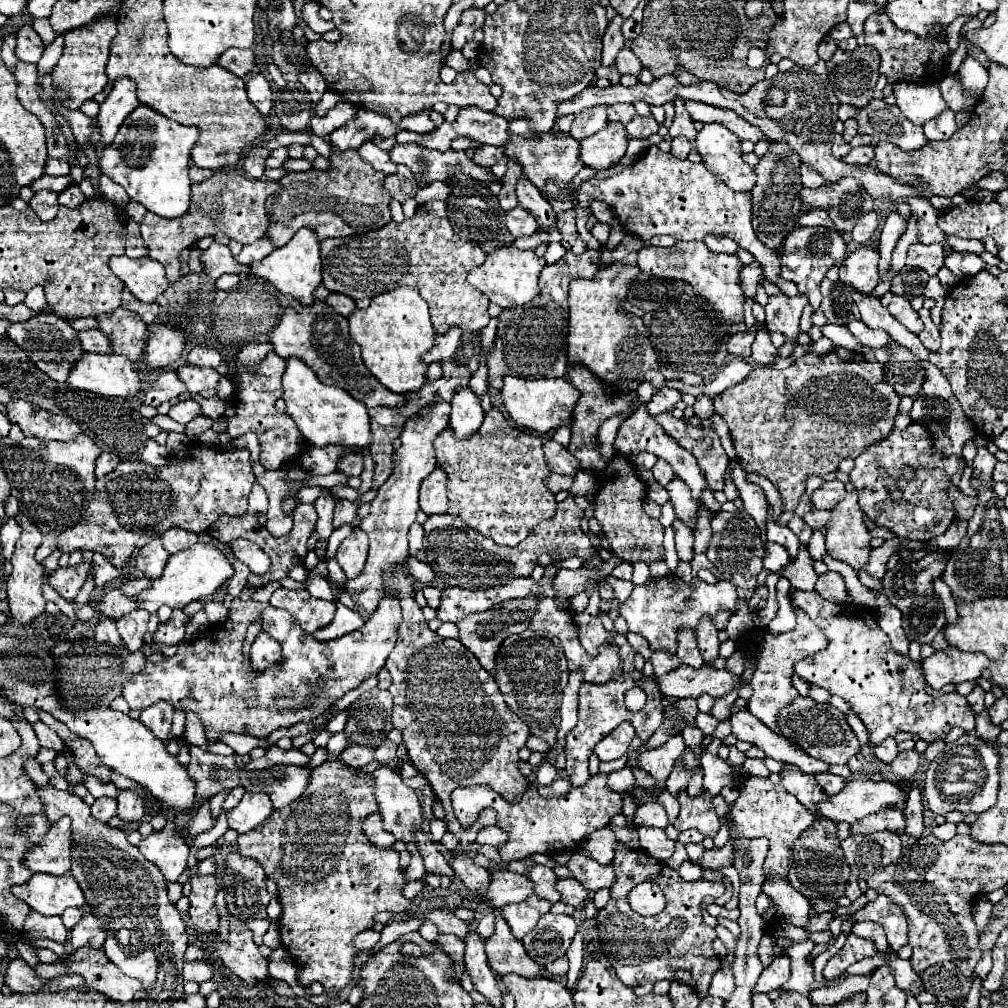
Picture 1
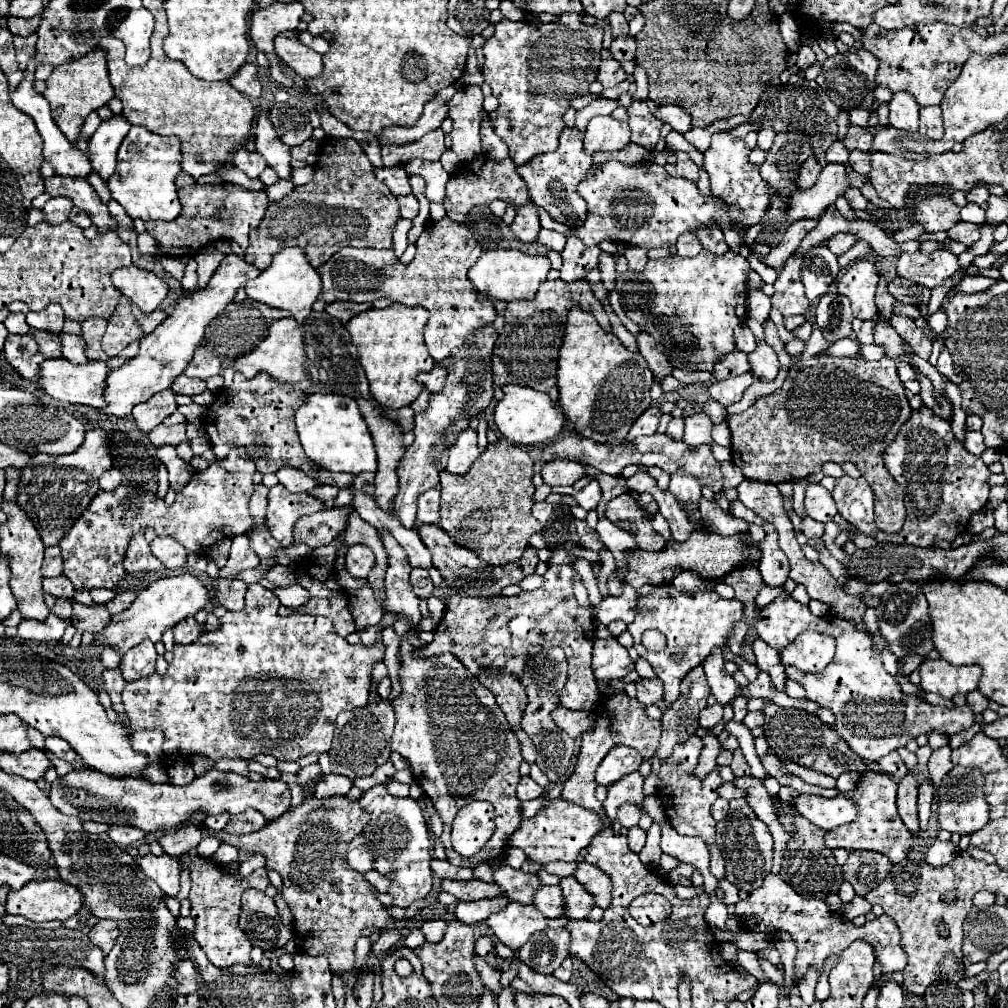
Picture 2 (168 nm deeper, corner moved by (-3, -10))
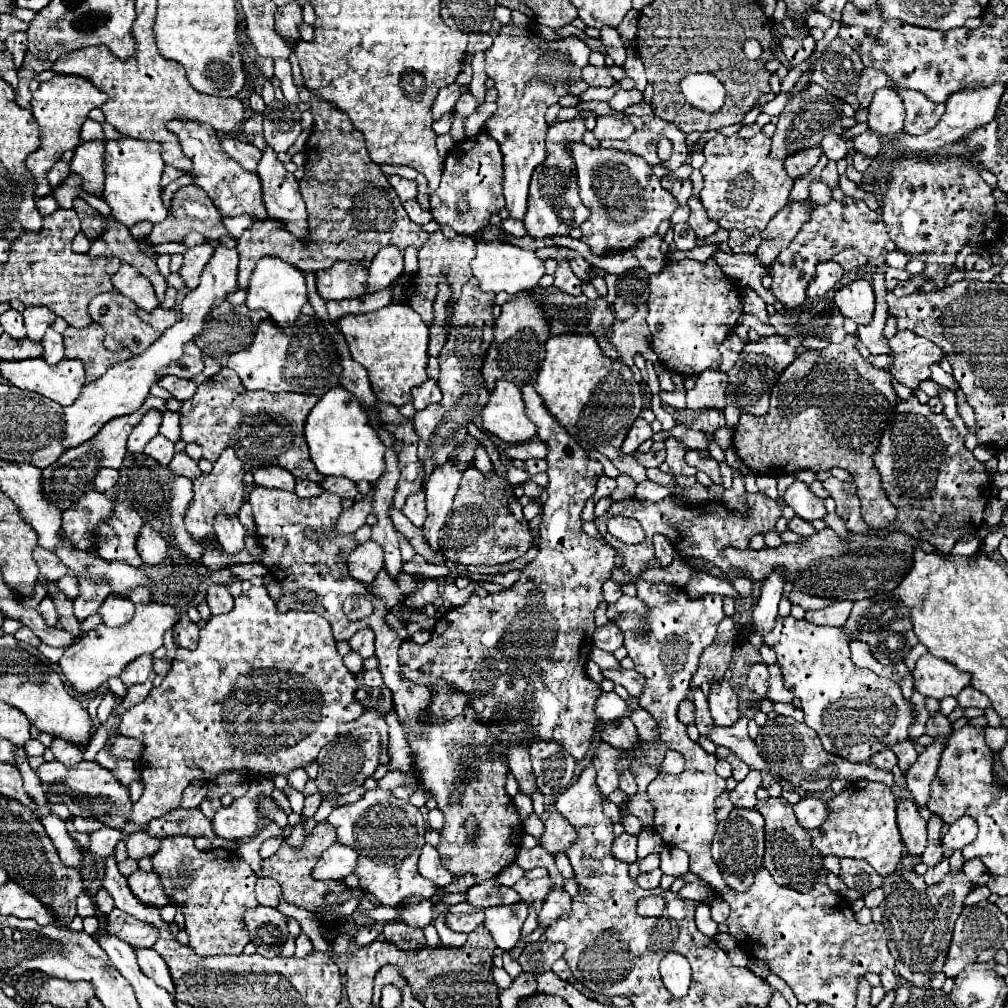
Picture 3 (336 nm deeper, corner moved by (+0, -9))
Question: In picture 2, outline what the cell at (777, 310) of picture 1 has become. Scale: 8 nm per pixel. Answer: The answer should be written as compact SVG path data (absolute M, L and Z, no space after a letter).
M789 257L775 281L775 293L771 297L771 303L775 309L781 311L783 319L807 313L809 309L809 301L805 297L803 283L799 279L801 263L803 263L801 257Z

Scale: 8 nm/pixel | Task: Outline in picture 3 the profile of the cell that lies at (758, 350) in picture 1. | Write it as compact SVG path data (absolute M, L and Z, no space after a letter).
M774 334L774 336L762 336L758 342L748 342L744 350L740 352L736 364L728 370L728 382L734 386L734 392L738 396L736 406L740 414L754 414L764 416L770 406L770 392L780 378L780 374L794 362L796 348L788 344L786 338Z

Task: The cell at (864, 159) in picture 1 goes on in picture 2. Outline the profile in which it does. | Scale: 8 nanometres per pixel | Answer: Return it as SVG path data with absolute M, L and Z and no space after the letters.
M827 163L817 183L811 189L799 189L791 195L789 221L793 223L805 217L819 217L847 189L849 189L847 167L837 163Z

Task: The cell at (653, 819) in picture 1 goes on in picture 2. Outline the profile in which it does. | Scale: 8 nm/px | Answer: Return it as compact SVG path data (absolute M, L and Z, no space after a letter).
M631 827L629 833L627 833L627 839L629 839L629 847L631 851L639 853L647 841L647 833L641 829L641 827Z

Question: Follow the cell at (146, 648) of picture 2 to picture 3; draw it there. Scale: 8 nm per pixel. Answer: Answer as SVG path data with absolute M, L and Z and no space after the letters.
M140 656L124 668L124 672L120 674L120 680L128 688L132 684L142 684L150 672L152 672L152 656Z

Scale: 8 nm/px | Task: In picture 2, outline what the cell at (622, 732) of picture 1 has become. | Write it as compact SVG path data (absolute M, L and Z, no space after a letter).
M615 745L607 757L599 763L595 779L601 785L611 785L615 781L619 781L621 777L625 777L627 773L639 769L643 757L639 755L639 751L625 747L625 745Z

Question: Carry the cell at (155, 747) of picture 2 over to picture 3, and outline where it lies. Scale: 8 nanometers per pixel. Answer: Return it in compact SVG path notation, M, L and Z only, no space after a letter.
M118 736L110 744L110 754L114 758L132 758L132 760L138 760L140 754L142 754L142 744L138 744L138 740L134 740L134 738Z

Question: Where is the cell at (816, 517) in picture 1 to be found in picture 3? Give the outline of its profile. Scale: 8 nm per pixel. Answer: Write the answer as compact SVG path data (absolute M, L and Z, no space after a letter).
M794 516L794 518L788 522L788 530L796 532L796 534L800 534L800 536L812 536L812 534L814 534L812 524L806 522L806 520L802 520L802 518L798 518L798 516Z

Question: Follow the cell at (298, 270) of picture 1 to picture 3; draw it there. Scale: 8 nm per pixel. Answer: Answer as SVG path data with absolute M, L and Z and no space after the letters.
M272 256L258 260L258 264L250 276L248 288L246 288L246 306L250 310L256 310L256 308L266 310L268 318L272 318L274 324L286 328L296 322L296 318L300 316L300 308L306 302L308 302L306 282L304 282L304 274L298 268L294 268L292 264L288 264L280 258L272 258Z

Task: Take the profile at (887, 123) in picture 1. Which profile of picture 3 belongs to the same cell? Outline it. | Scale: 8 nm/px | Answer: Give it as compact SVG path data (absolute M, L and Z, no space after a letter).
M992 84L988 88L980 88L980 90L966 90L966 92L956 92L946 100L946 112L940 118L940 122L936 124L936 128L932 128L928 134L920 134L920 136L910 136L906 132L902 132L892 144L900 146L902 150L908 152L926 152L926 150L940 150L948 144L958 142L960 138L968 136L972 130L988 124L988 120L994 118L998 102L1004 94L1004 84Z

